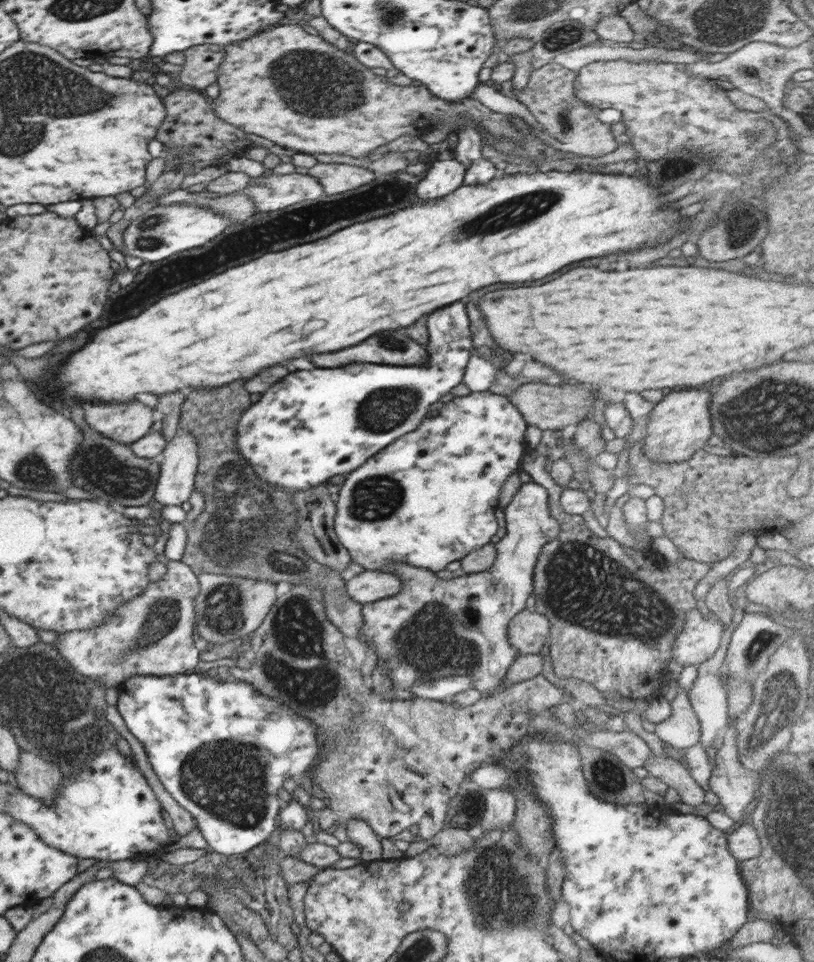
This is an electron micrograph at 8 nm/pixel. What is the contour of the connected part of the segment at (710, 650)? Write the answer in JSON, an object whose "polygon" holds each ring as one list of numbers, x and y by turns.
{"polygon":[[701,610,687,611,685,625,673,644,673,658,683,666,709,661,722,642,726,626,714,616,704,618]]}

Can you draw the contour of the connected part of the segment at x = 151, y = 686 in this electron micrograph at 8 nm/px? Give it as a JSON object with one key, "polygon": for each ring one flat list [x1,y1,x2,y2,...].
{"polygon":[[195,672,176,674,172,676,133,676,119,686,118,712,122,716,128,730,142,742,147,757,156,776,164,785,164,788,173,796,174,800,184,807,197,822,207,840,208,849,219,852,227,857,230,854,242,854,248,852,254,846,262,844,276,833,278,827,279,812,283,802,278,798,278,790,282,788,286,778,299,779,310,768,318,754,316,744,317,726,307,718,296,715,287,704,282,704,274,697,260,694,251,684,241,680,218,681,211,677,204,677]]}

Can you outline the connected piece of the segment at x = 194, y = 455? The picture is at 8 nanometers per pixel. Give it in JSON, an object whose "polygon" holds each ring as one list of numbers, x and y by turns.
{"polygon":[[178,430,174,434,174,439,166,442,166,449,161,453,164,459,159,464,160,477,156,483,154,499,164,506,181,506,187,502,195,489,195,477,199,464,199,445,194,439,194,434,188,430]]}

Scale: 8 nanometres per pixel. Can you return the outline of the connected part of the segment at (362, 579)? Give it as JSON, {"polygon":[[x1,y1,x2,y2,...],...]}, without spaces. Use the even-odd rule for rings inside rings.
{"polygon":[[365,570,362,574,347,575,345,589,347,596,359,607,368,602,396,596,402,588,402,581,384,571]]}

